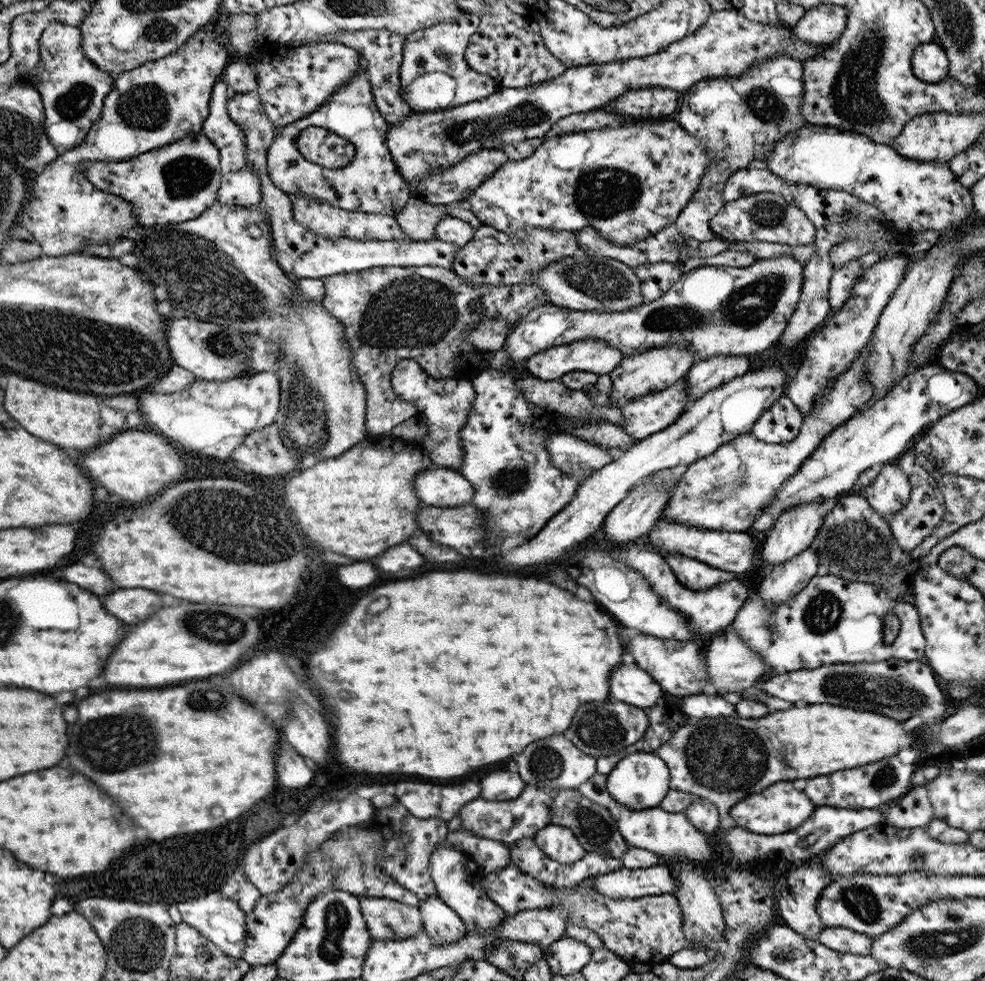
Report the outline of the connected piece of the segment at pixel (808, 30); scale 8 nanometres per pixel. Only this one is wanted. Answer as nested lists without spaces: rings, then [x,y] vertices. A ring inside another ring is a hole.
[[[820,5],[805,10],[802,18],[792,26],[792,34],[804,44],[822,46],[833,44],[843,35],[846,27],[847,10],[842,6]]]

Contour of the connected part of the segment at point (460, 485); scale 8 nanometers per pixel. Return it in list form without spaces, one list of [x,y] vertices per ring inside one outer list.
[[[434,465],[416,476],[414,488],[420,500],[437,508],[457,508],[471,504],[474,487],[459,471]]]

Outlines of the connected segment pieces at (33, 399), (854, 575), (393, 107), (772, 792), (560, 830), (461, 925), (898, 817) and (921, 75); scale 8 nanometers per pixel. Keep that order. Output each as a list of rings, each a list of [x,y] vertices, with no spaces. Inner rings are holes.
[[[10,376],[10,386],[6,386],[6,410],[14,414],[30,434],[38,434],[48,442],[54,442],[62,448],[90,448],[100,440],[100,404],[96,396],[72,394],[66,390],[54,390],[50,386],[24,380],[20,376]]]
[[[847,493],[836,501],[835,508],[822,518],[822,526],[816,535],[820,542],[818,564],[828,565],[828,575],[834,575],[854,582],[882,584],[890,577],[900,563],[910,562],[911,556],[904,552],[892,534],[888,519],[875,512],[866,497]]]
[[[358,30],[351,31],[342,35],[330,35],[324,37],[324,40],[314,40],[314,42],[342,43],[346,46],[354,48],[358,54],[364,58],[368,66],[368,75],[373,85],[373,95],[377,101],[378,111],[386,119],[388,126],[396,125],[402,122],[408,115],[414,112],[411,106],[406,104],[402,97],[402,89],[400,88],[400,66],[403,60],[403,51],[407,42],[406,35],[395,34],[390,30]]]
[[[778,782],[770,788],[766,788],[760,794],[752,794],[738,802],[729,814],[736,826],[742,826],[756,834],[782,834],[782,832],[793,831],[800,826],[804,820],[810,818],[814,812],[814,804],[808,800],[808,796],[802,790],[796,790],[792,782]]]
[[[550,823],[536,833],[534,841],[551,860],[562,864],[572,864],[586,855],[575,833],[565,826]]]
[[[432,895],[422,901],[419,906],[423,927],[432,937],[434,945],[446,945],[460,941],[466,935],[465,922],[458,913],[446,905],[440,895]]]
[[[924,784],[912,786],[906,795],[888,805],[883,822],[896,828],[914,828],[925,827],[934,818],[934,810]]]
[[[934,41],[918,45],[911,61],[914,75],[922,81],[938,83],[949,74],[946,51]]]

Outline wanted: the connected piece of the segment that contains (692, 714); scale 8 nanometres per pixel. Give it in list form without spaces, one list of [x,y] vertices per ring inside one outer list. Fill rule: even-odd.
[[[700,693],[683,698],[682,712],[691,721],[698,721],[702,718],[733,716],[736,714],[736,708],[720,694]]]

